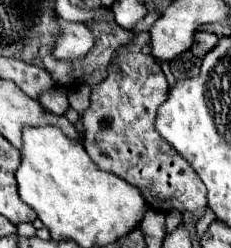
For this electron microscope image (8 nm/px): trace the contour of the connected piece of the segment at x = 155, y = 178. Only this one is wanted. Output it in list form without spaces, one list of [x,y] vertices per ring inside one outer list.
[[[138,33],[130,43],[116,49],[108,77],[92,89],[90,107],[82,115],[84,123],[84,149],[90,159],[108,173],[122,177],[140,189],[146,205],[154,211],[204,211],[206,187],[196,171],[158,137],[154,117],[158,105],[168,97],[168,83],[160,65],[142,53],[142,47],[150,41],[148,33]]]

